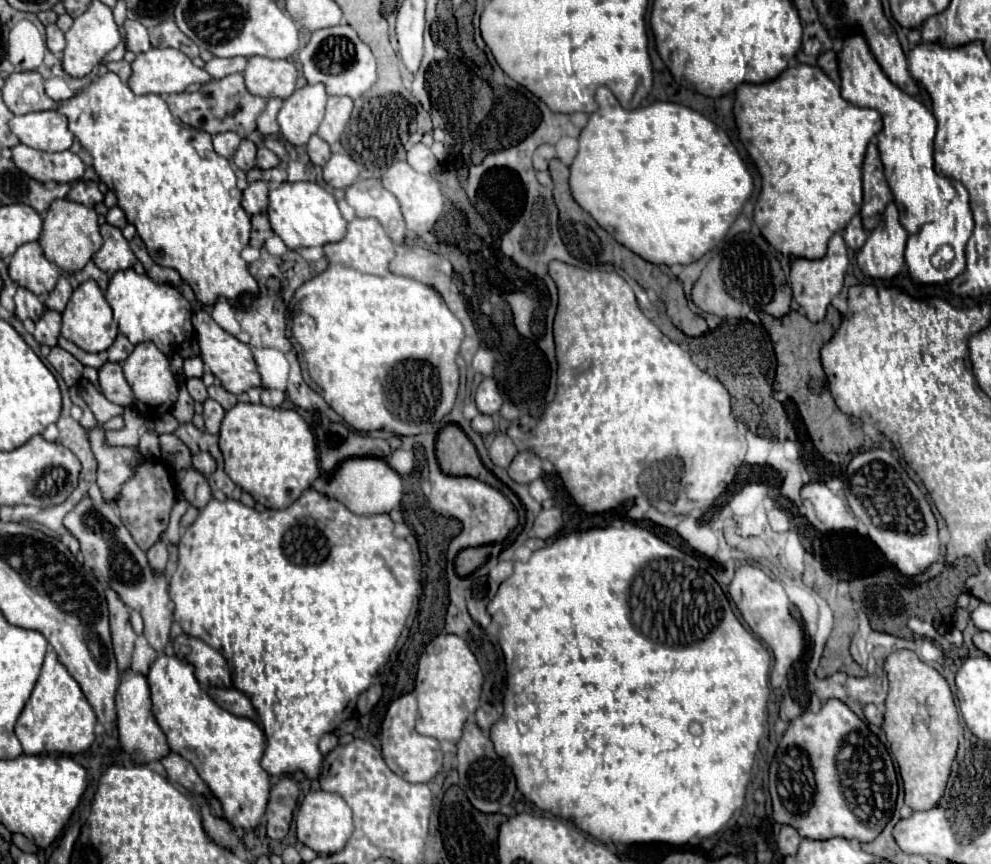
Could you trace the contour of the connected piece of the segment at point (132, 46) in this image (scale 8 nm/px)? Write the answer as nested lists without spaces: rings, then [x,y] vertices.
[[[125,20],[125,48],[129,52],[135,52],[135,54],[145,52],[145,50],[151,48],[147,28],[141,22]]]

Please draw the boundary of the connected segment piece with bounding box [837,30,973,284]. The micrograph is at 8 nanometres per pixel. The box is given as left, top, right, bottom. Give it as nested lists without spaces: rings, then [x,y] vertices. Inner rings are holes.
[[[855,30],[853,34],[845,36],[843,50],[837,54],[837,60],[841,96],[851,104],[875,108],[881,114],[883,128],[877,134],[877,148],[885,168],[885,178],[893,190],[895,204],[901,214],[901,224],[909,234],[905,262],[911,278],[919,284],[943,284],[953,280],[965,270],[965,244],[973,232],[973,216],[965,186],[955,178],[935,172],[933,138],[937,120],[933,112],[887,78],[861,32]],[[943,244],[953,248],[955,260],[947,270],[937,270],[931,266],[931,256]]]

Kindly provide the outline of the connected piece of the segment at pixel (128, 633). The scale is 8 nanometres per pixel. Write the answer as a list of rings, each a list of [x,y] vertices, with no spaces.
[[[107,588],[105,594],[107,594],[107,604],[109,604],[109,614],[111,614],[113,652],[115,652],[119,674],[123,674],[131,666],[131,654],[133,654],[137,634],[131,628],[127,606],[119,600],[119,596],[113,590]]]

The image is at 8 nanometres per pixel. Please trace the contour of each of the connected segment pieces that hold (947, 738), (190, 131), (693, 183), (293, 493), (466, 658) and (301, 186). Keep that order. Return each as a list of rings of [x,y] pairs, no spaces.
[[[897,650],[887,656],[885,672],[889,678],[889,694],[887,694],[887,712],[883,722],[883,732],[891,742],[891,750],[897,758],[899,772],[905,786],[905,804],[911,810],[931,810],[941,800],[945,792],[945,784],[951,772],[951,764],[957,754],[957,742],[963,734],[963,726],[959,724],[957,706],[951,694],[947,680],[929,664],[921,662],[911,650]]]
[[[113,72],[103,74],[87,90],[61,102],[59,112],[67,116],[73,136],[91,152],[97,176],[117,196],[119,208],[125,212],[127,222],[137,228],[155,264],[177,270],[203,304],[217,304],[217,300],[225,298],[235,306],[243,292],[251,292],[253,296],[259,292],[255,278],[247,272],[247,262],[241,258],[241,252],[249,246],[251,218],[241,208],[241,190],[237,188],[235,172],[229,160],[213,150],[211,134],[181,124],[171,116],[159,94],[133,94]]]
[[[601,86],[595,92],[595,100],[599,104],[599,110],[593,112],[589,116],[587,126],[581,130],[579,136],[579,152],[571,164],[571,178],[569,178],[569,186],[571,186],[571,194],[575,198],[575,202],[589,212],[595,222],[605,228],[609,234],[617,234],[619,232],[619,242],[629,248],[631,252],[639,254],[643,260],[651,262],[651,264],[691,264],[695,260],[699,260],[703,254],[707,254],[711,248],[715,248],[727,234],[727,230],[731,228],[731,224],[735,222],[735,218],[739,216],[745,200],[751,196],[753,192],[753,178],[745,166],[745,162],[741,160],[737,148],[733,146],[733,142],[729,140],[729,136],[715,126],[711,120],[707,120],[705,116],[701,116],[699,112],[687,108],[682,104],[669,101],[656,101],[655,104],[647,106],[647,108],[637,108],[637,110],[625,110],[621,108],[621,104],[617,102],[617,98],[611,94],[609,88]]]
[[[239,402],[225,412],[219,448],[225,474],[265,508],[291,506],[321,476],[313,432],[295,410]]]
[[[441,634],[433,638],[417,664],[417,678],[415,678],[415,696],[419,702],[419,718],[417,718],[417,732],[423,736],[431,736],[441,740],[457,742],[463,732],[463,724],[469,714],[473,714],[479,706],[483,686],[483,672],[477,664],[477,658],[455,634]]]
[[[283,182],[279,188],[271,190],[267,216],[273,232],[285,242],[289,250],[339,242],[345,236],[347,226],[333,194],[315,182]]]

